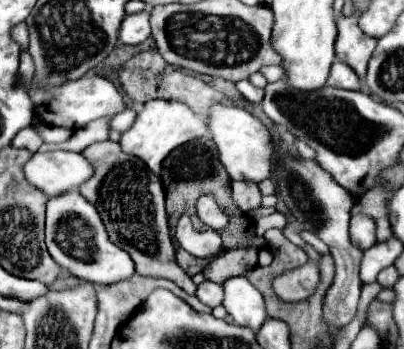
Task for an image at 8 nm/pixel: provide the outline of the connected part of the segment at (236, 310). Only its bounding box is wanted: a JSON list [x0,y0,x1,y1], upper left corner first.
[224,275,268,333]

